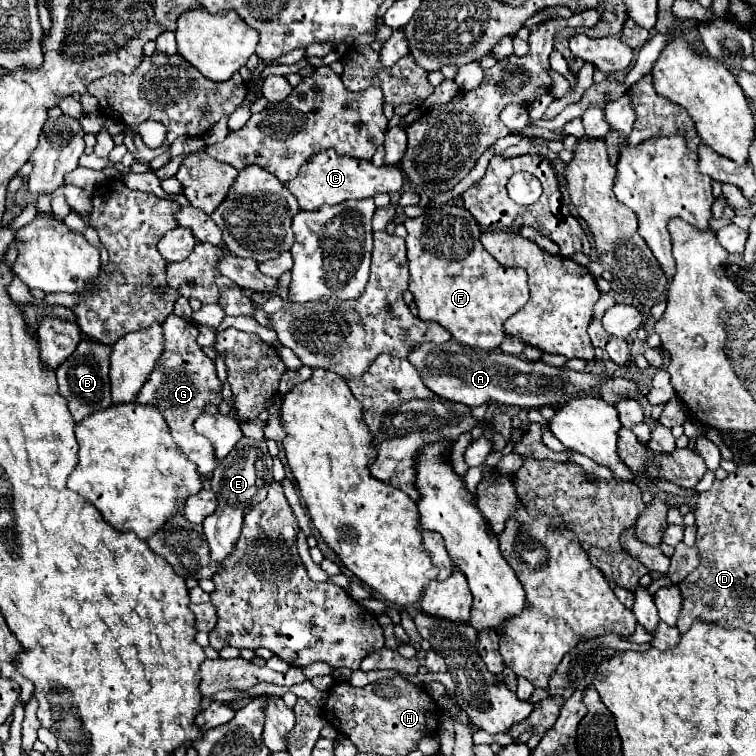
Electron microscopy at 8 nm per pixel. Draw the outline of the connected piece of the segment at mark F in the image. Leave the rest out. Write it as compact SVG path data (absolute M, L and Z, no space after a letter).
M432 206L420 218L406 218L408 236L408 290L414 296L422 320L434 320L444 326L460 344L480 350L494 350L504 340L504 322L528 302L528 274L522 268L500 266L480 244L480 224L464 206Z

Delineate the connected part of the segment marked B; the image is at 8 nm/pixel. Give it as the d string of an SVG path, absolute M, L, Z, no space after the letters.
M80 342L78 348L70 354L70 358L66 358L58 370L58 386L60 386L60 394L68 400L68 408L70 414L74 416L76 422L84 420L86 416L90 416L96 410L104 410L112 404L110 398L110 378L108 378L108 368L110 368L110 346L108 344L100 344L100 342Z

